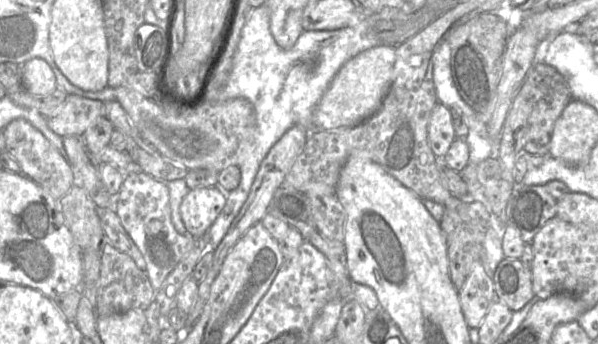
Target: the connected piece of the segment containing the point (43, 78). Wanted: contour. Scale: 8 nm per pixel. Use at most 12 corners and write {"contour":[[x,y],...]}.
{"contour":[[41,58],[22,66],[22,83],[37,97],[58,87]]}

